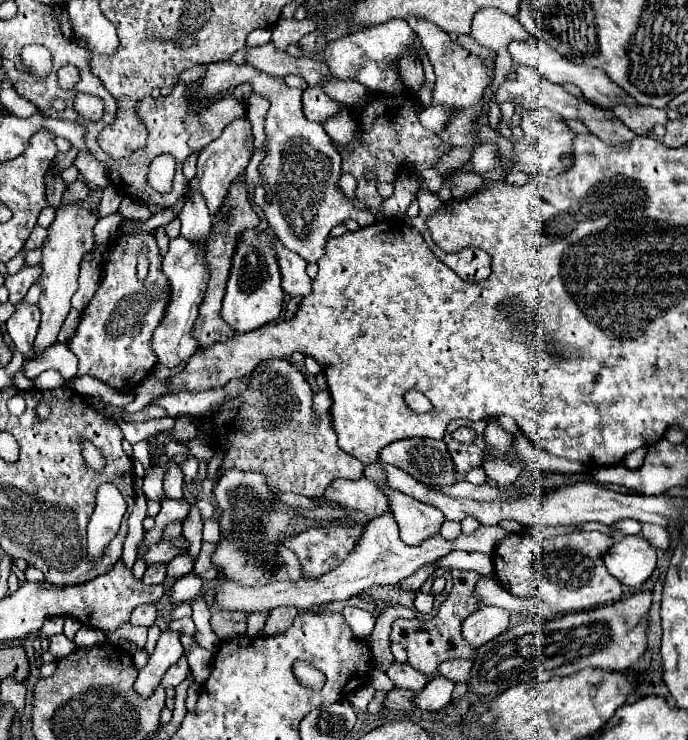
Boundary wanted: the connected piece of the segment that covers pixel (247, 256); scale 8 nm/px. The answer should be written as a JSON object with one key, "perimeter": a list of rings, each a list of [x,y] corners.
{"perimeter":[[[246,230],[242,240],[236,246],[236,254],[232,258],[232,272],[226,286],[226,296],[222,302],[222,320],[236,332],[252,332],[264,324],[274,322],[280,316],[284,290],[280,286],[282,278],[278,272],[278,262],[274,258],[274,236],[270,230],[258,234],[254,230]]]}

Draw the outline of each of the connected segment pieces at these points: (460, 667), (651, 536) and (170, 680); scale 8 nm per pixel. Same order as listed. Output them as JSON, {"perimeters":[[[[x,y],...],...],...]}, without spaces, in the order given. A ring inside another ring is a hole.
{"perimeters":[[[[446,660],[438,666],[438,674],[454,680],[454,682],[466,682],[470,678],[472,660]]],[[[642,524],[642,536],[660,550],[668,550],[670,548],[670,532],[662,526],[654,526],[654,524]]],[[[182,656],[176,664],[172,664],[170,668],[168,668],[168,672],[164,674],[164,678],[162,678],[162,686],[164,688],[168,688],[168,686],[172,686],[172,688],[176,688],[186,676],[188,676],[188,662],[186,662],[186,656]]]]}

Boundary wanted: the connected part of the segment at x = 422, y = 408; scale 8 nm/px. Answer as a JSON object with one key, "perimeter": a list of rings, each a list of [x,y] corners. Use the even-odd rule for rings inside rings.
{"perimeter":[[[410,390],[408,394],[406,394],[406,404],[414,410],[414,412],[428,412],[432,406],[430,406],[430,402],[420,394],[420,392],[416,392],[416,390]]]}

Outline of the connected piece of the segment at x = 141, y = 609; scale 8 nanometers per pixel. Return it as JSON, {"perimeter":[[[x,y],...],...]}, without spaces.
{"perimeter":[[[154,604],[138,606],[130,616],[130,624],[134,624],[134,626],[150,628],[154,624],[154,620],[156,620],[156,606]]]}

